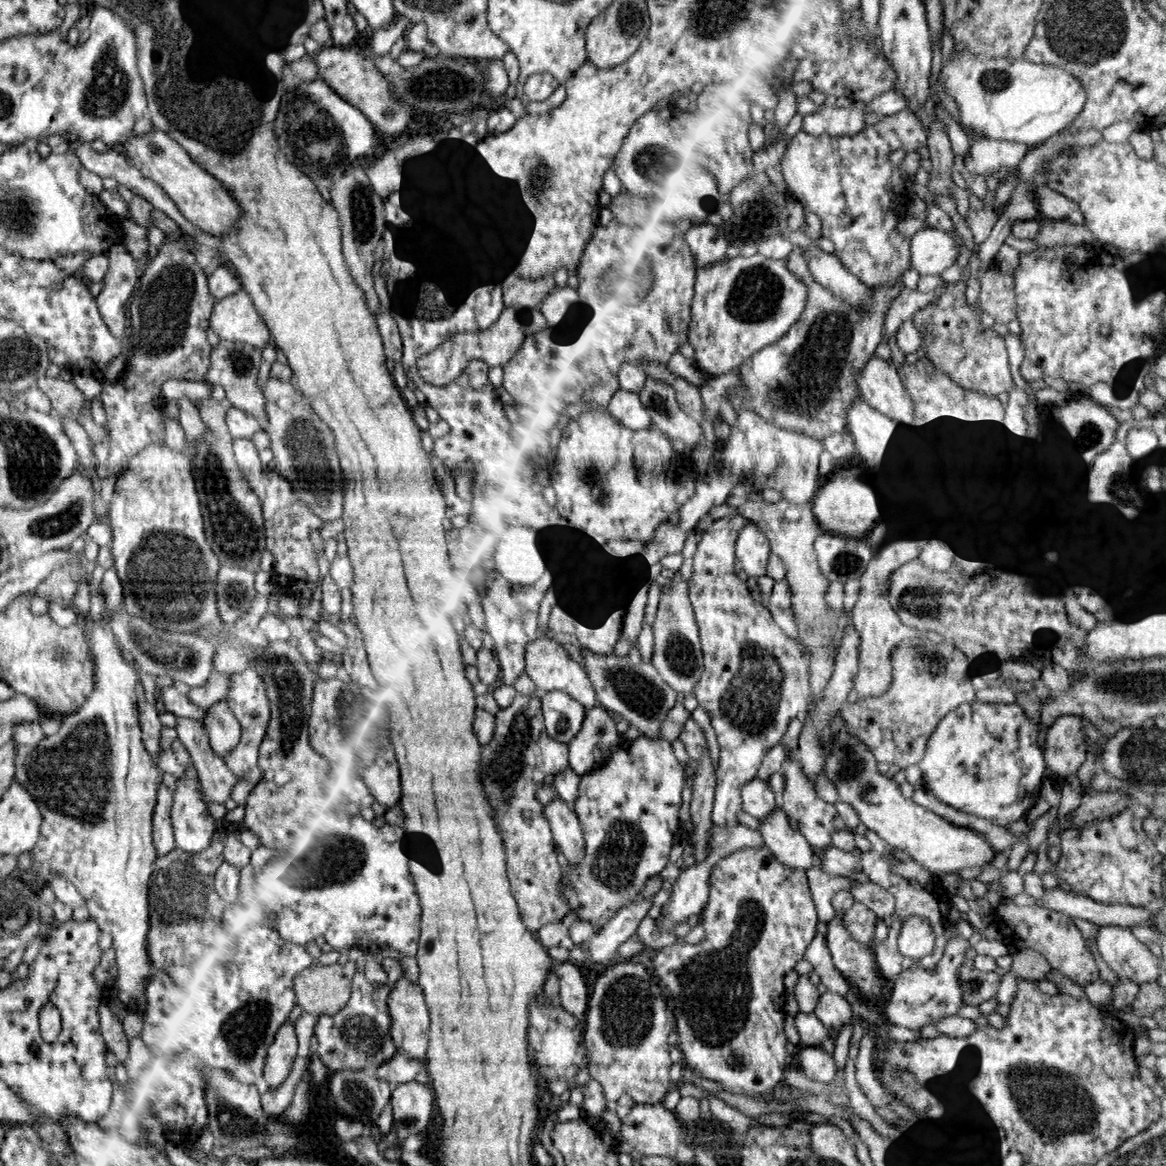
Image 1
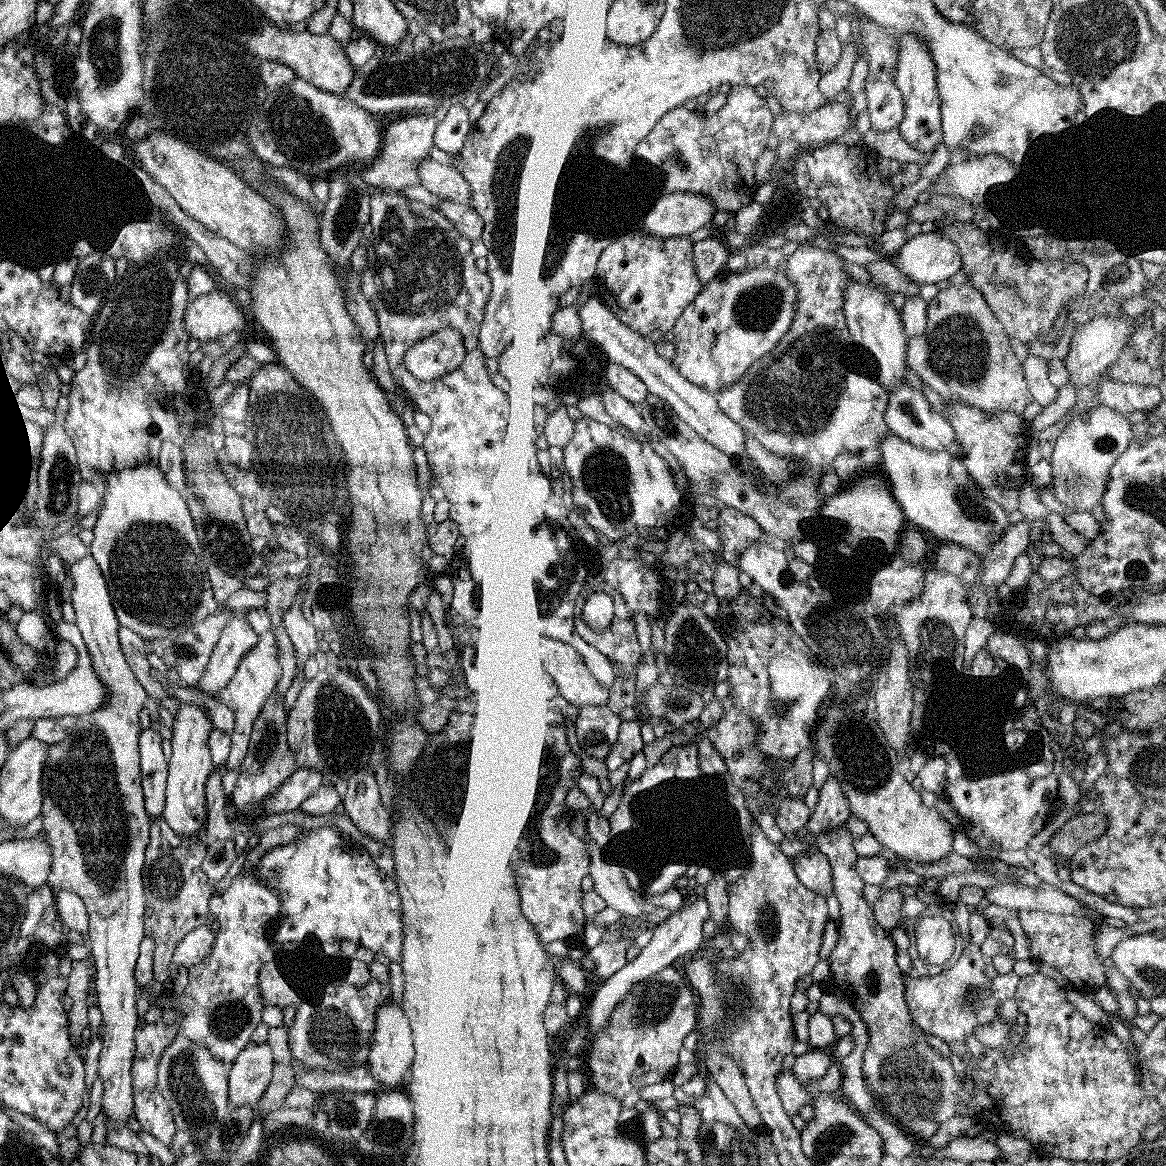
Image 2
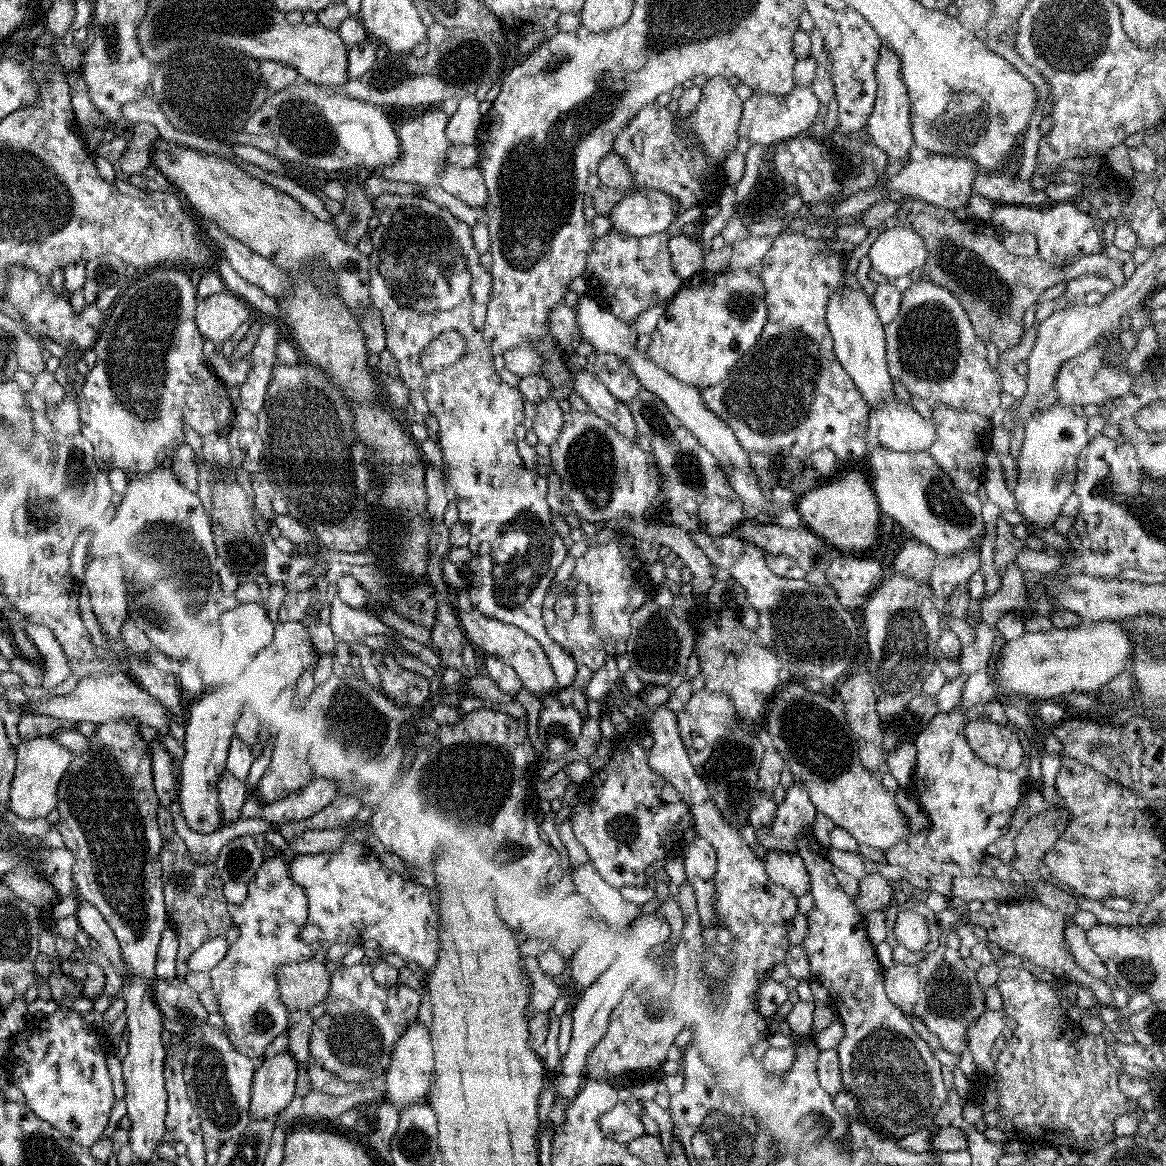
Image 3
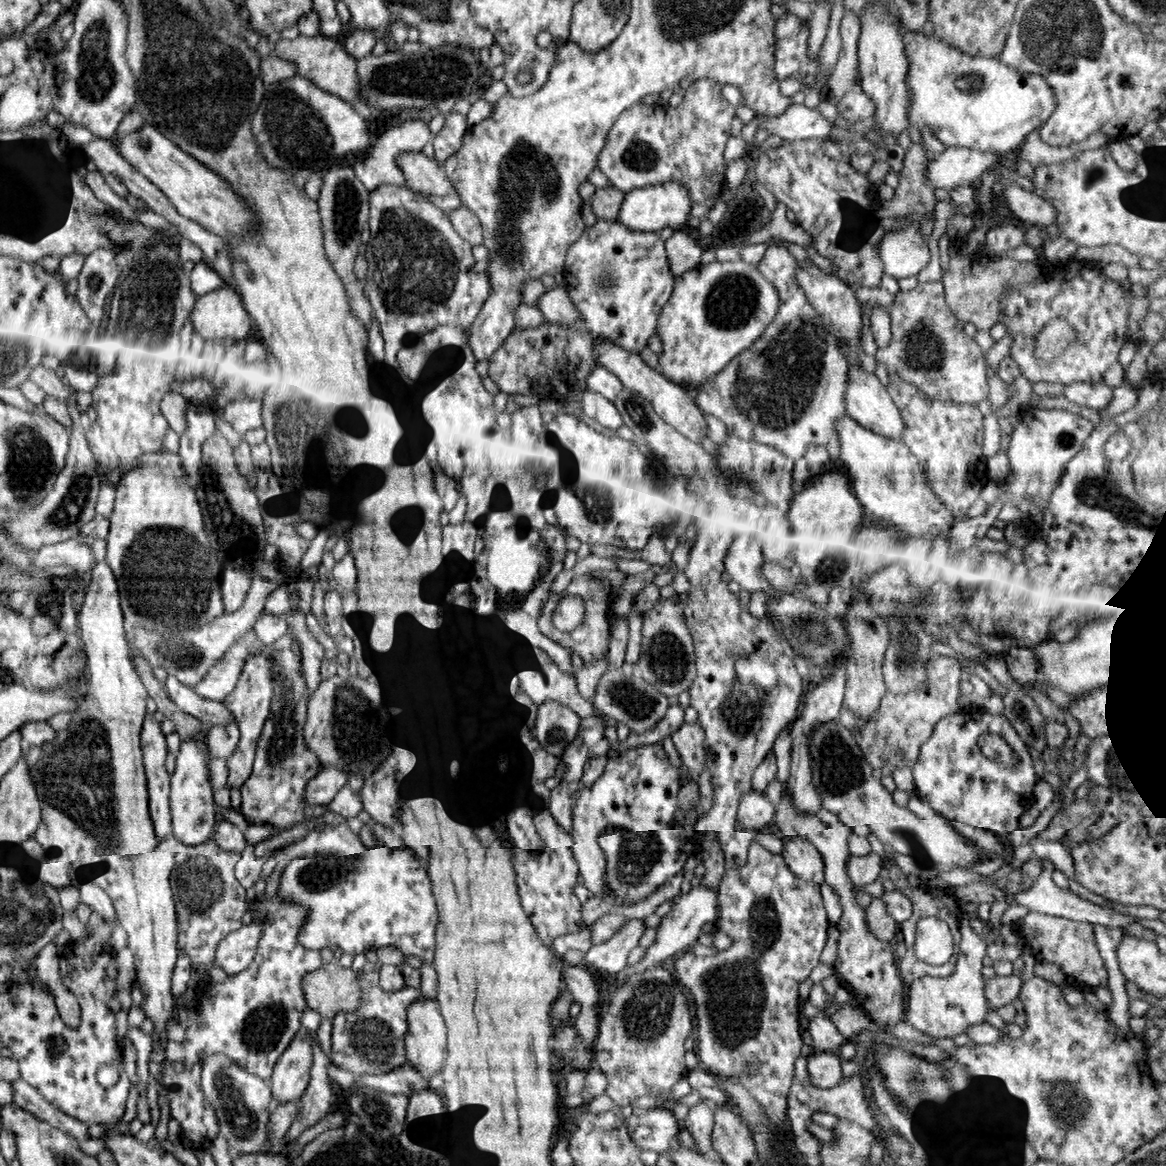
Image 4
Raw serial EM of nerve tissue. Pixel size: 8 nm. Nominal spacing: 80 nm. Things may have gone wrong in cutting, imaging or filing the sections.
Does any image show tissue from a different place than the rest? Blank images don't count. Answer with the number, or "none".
none

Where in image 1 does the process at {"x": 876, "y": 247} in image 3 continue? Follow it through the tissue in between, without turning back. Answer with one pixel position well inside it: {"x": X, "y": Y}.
{"x": 932, "y": 252}

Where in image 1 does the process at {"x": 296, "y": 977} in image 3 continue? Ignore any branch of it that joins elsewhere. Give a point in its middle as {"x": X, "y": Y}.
{"x": 322, "y": 989}

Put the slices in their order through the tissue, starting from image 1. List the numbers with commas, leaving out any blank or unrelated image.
1, 4, 2, 3

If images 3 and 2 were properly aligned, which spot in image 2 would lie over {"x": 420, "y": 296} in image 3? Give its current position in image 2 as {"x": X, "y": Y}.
{"x": 412, "y": 299}

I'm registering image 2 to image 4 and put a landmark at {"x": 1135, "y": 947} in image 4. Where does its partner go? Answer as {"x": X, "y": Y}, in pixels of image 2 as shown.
{"x": 1133, "y": 948}

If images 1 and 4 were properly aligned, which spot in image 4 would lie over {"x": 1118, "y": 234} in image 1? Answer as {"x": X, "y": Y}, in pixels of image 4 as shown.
{"x": 1097, "y": 239}

